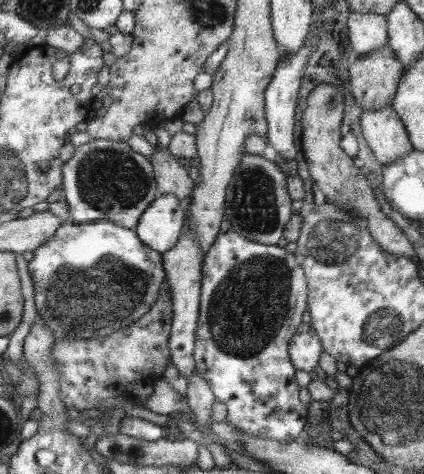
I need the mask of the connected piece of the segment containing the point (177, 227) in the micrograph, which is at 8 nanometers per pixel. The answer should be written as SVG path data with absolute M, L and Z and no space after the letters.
M158 194L133 228L142 244L161 253L174 247L185 224L183 204L174 194Z

